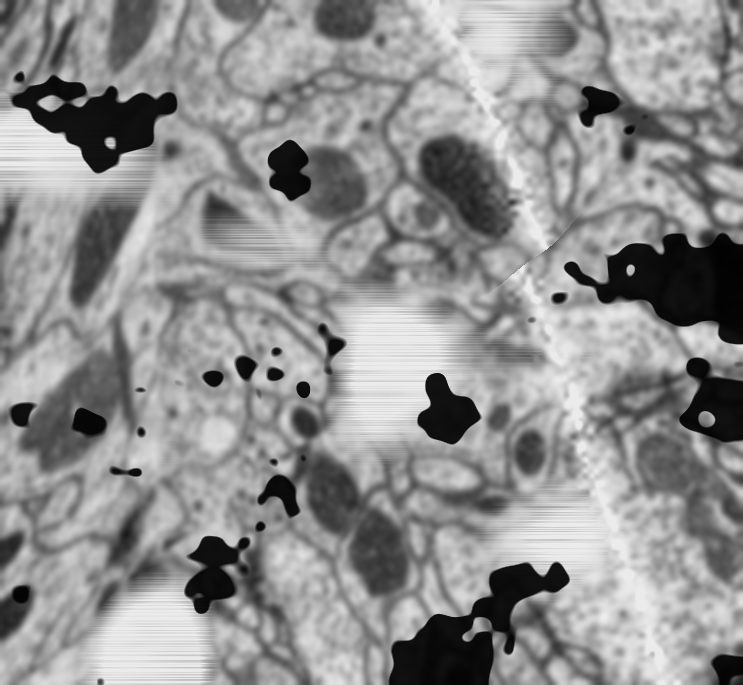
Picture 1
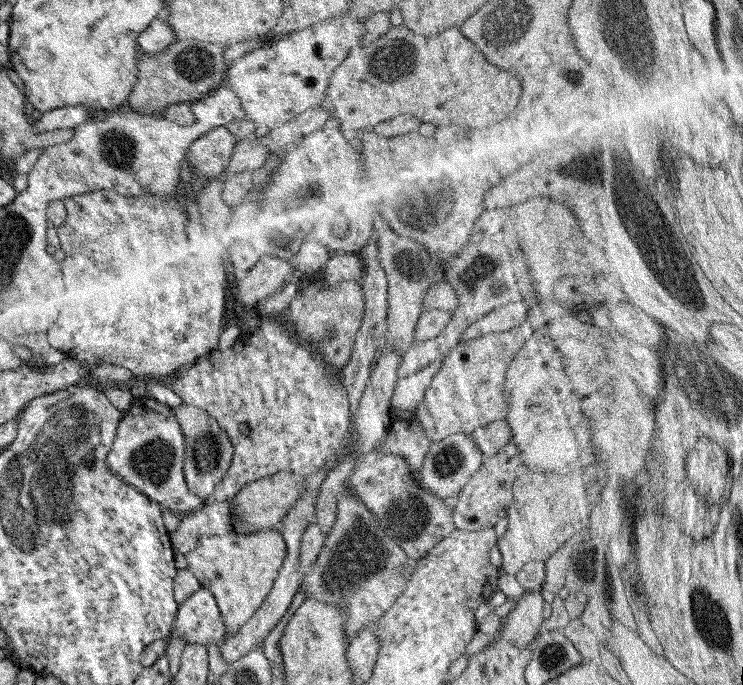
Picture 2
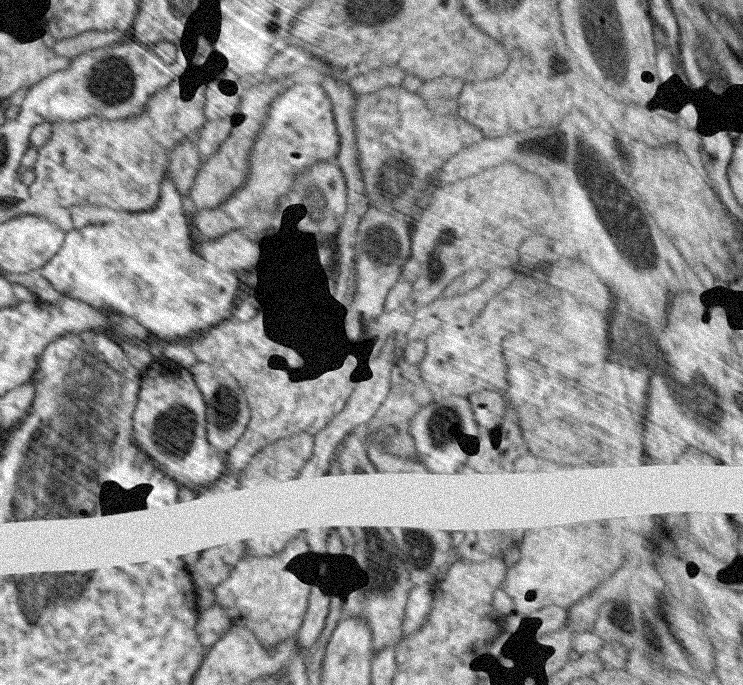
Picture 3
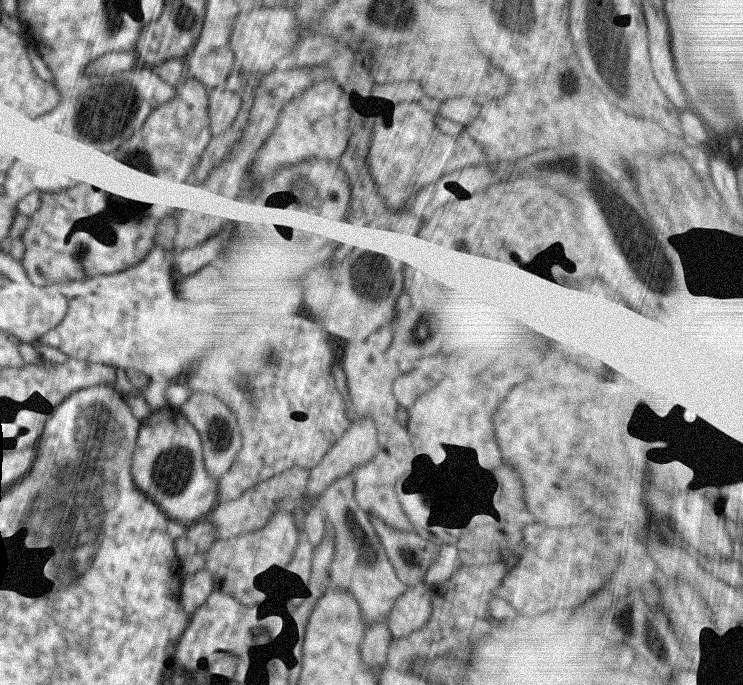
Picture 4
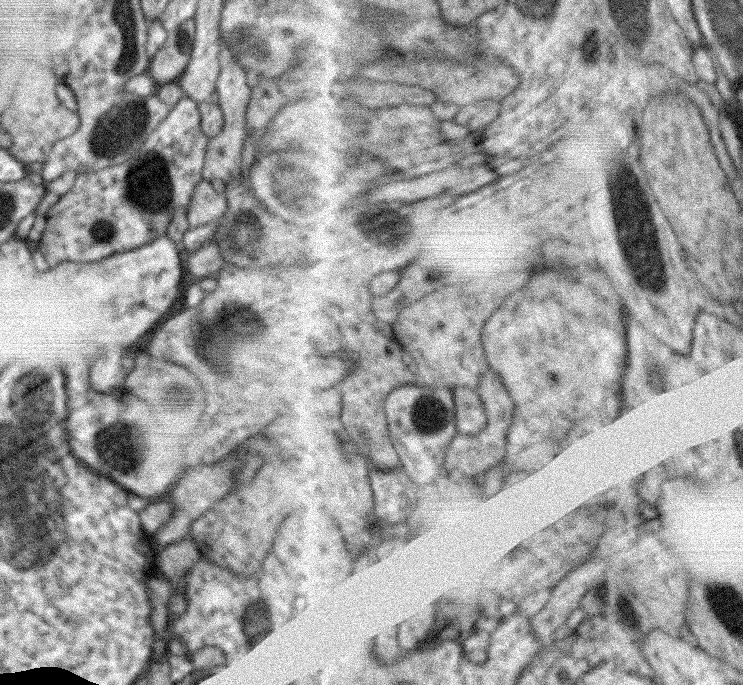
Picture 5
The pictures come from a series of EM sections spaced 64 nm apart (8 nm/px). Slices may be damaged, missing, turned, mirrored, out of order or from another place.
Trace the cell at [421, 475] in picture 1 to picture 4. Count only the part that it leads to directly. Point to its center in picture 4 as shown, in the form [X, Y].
[252, 511]

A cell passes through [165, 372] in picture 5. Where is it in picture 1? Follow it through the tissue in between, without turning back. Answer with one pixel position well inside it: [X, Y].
[530, 443]

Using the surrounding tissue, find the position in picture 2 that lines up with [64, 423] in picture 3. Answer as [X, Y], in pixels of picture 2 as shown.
[41, 456]

